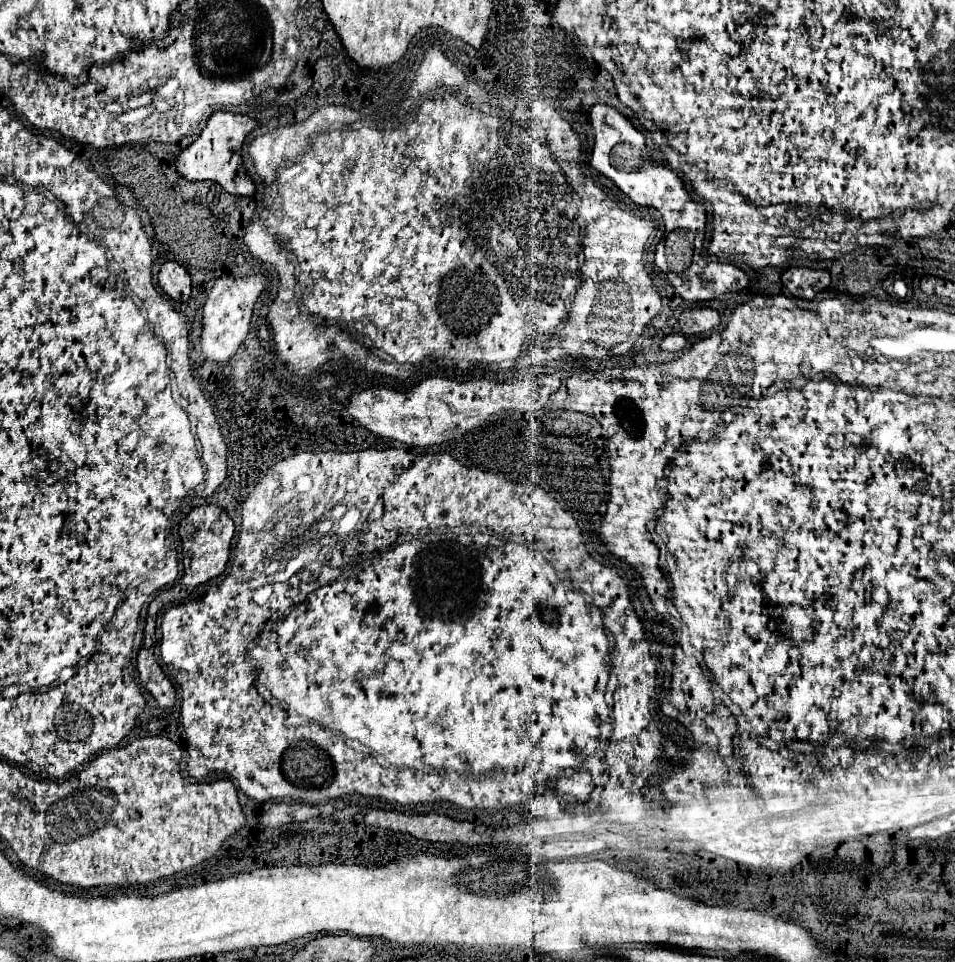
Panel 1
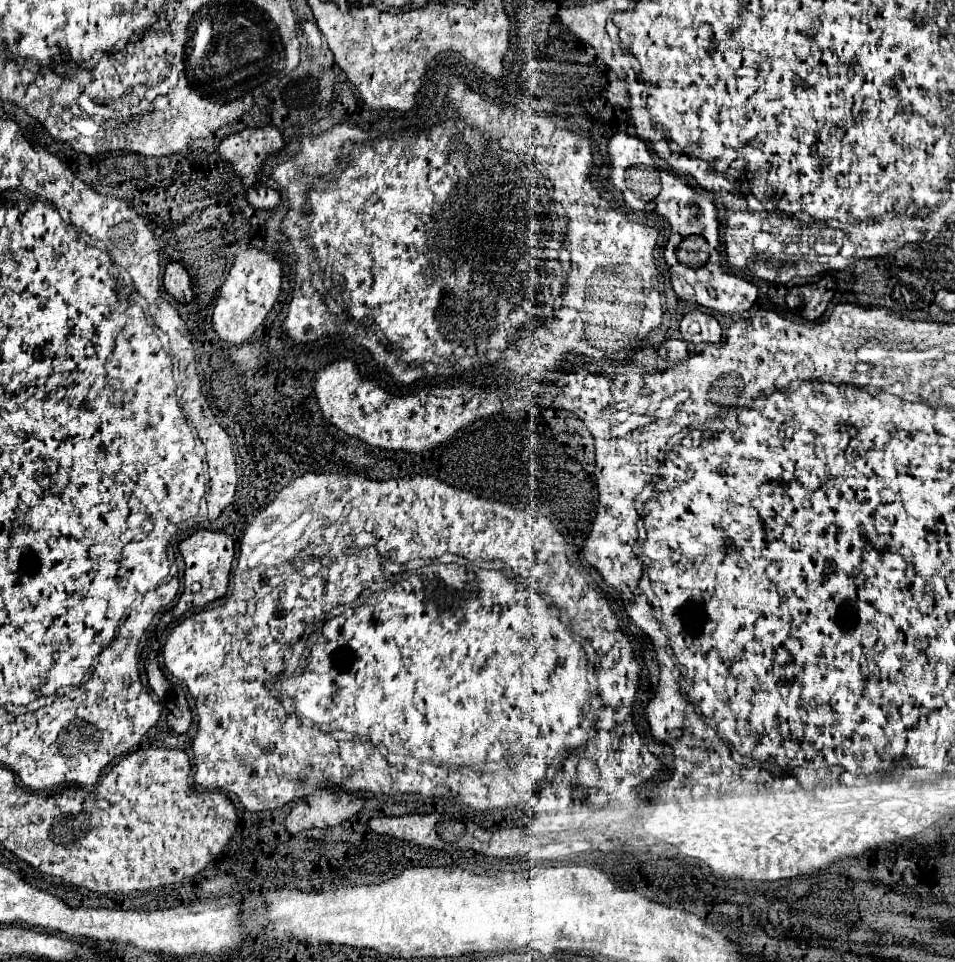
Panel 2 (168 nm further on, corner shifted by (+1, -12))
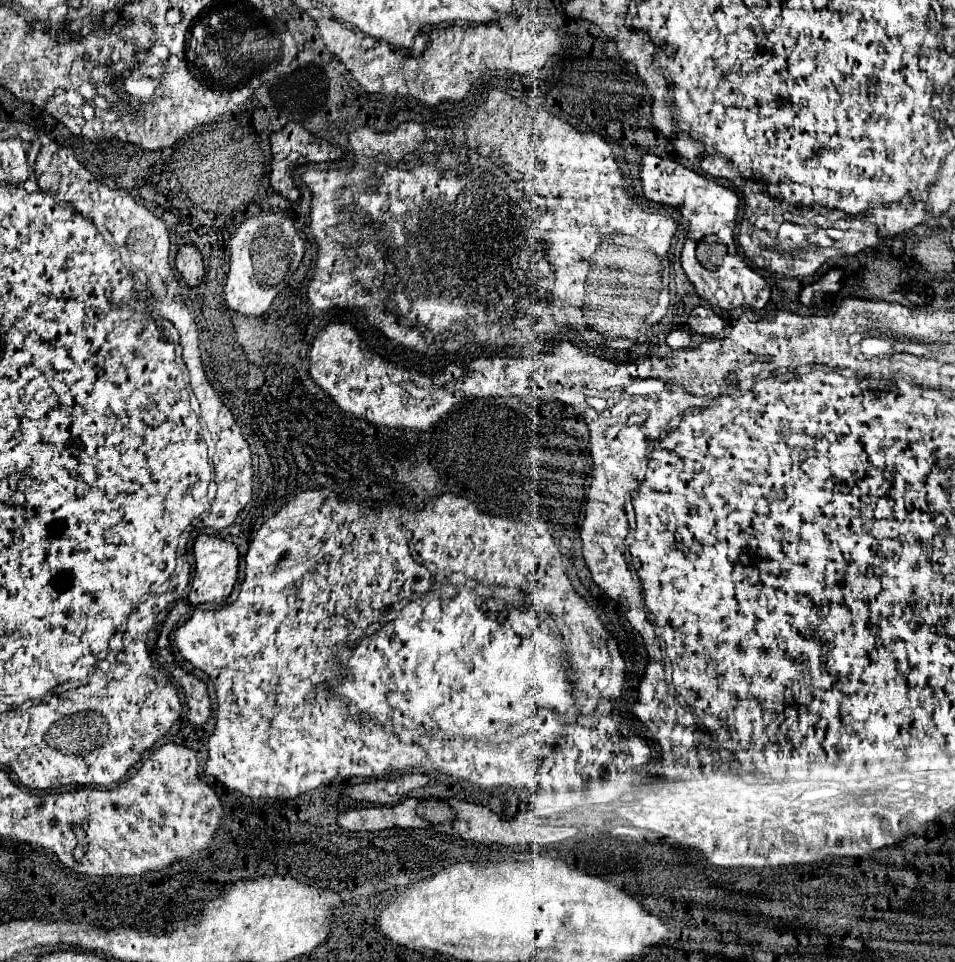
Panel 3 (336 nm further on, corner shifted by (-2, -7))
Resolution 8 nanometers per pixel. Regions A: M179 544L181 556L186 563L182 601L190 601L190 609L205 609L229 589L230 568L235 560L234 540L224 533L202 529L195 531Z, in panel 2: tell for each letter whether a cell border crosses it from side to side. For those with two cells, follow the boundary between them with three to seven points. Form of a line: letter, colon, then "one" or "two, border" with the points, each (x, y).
A: one

